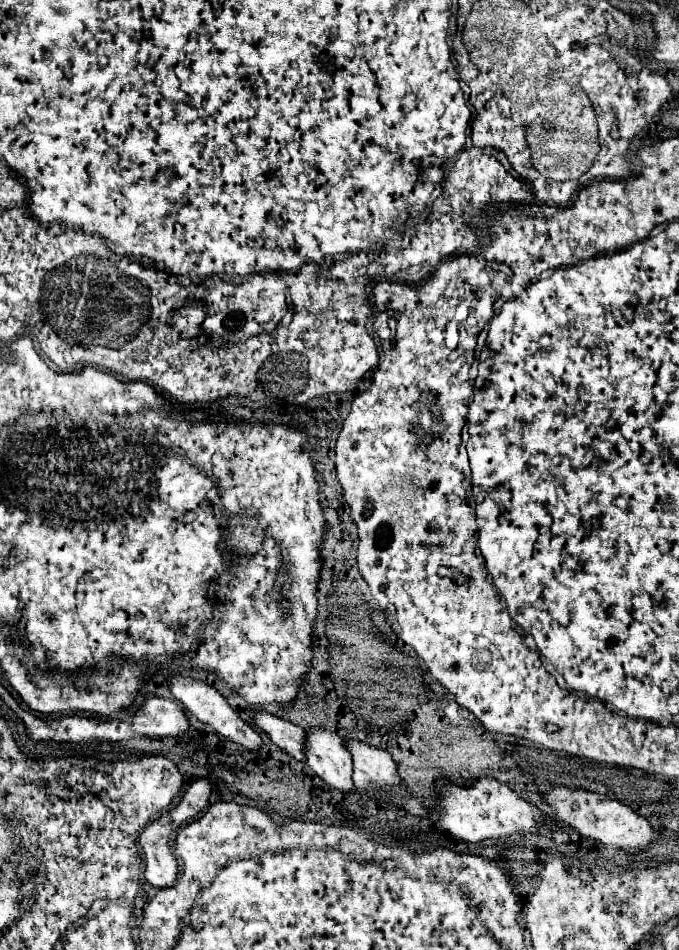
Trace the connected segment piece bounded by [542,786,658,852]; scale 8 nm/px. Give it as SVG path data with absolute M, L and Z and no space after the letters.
M556 786L550 792L544 792L542 798L554 810L556 820L566 822L574 830L578 830L580 836L602 842L604 846L636 852L636 850L646 850L648 844L658 838L656 830L644 818L634 814L628 806L620 804L618 800L610 800L608 796L588 792L588 790L582 790L582 788L572 790L572 788L566 788L566 786Z

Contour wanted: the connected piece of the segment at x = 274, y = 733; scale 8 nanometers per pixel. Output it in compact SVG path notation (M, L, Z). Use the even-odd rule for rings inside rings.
M256 712L254 714L254 724L264 730L270 740L280 746L284 752L288 752L292 758L296 760L304 760L304 738L306 738L306 730L298 728L296 724L290 724L278 716L272 716L268 712Z

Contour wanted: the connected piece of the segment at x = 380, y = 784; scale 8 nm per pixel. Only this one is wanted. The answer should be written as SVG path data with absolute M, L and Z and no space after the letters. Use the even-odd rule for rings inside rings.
M346 738L344 746L352 756L352 766L354 766L352 778L356 790L390 788L400 784L400 776L396 772L396 764L390 752L378 750L354 738Z

